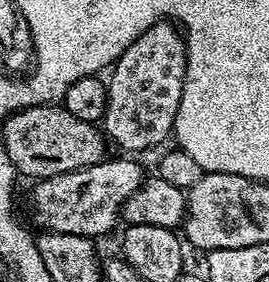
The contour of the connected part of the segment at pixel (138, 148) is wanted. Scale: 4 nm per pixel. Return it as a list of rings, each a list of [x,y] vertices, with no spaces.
[[[158,26],[153,30],[146,32],[143,34],[143,36],[138,38],[136,42],[134,42],[132,46],[128,48],[128,50],[124,50],[124,54],[119,58],[117,64],[113,65],[112,71],[109,73],[111,76],[110,80],[108,79],[108,87],[106,90],[106,115],[104,117],[104,125],[106,124],[106,130],[104,128],[104,132],[107,137],[110,135],[111,138],[114,139],[124,151],[126,151],[123,152],[126,154],[138,154],[134,152],[142,152],[145,150],[145,148],[154,148],[157,146],[157,144],[164,143],[166,139],[169,141],[174,131],[174,123],[176,122],[178,107],[180,106],[180,102],[184,99],[182,87],[186,81],[186,48],[185,45],[179,40],[179,37],[177,40],[177,38],[174,37],[168,29],[162,27],[166,26]]]

